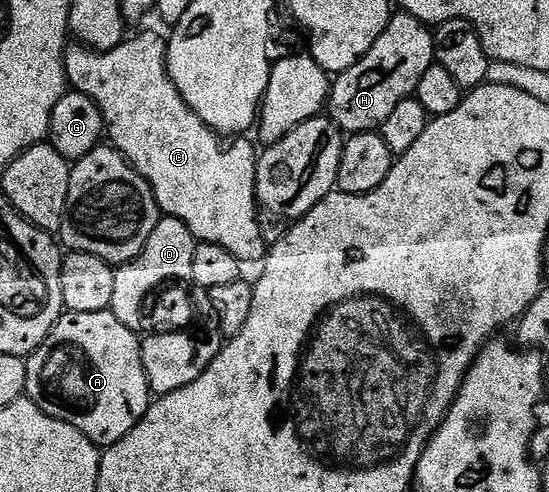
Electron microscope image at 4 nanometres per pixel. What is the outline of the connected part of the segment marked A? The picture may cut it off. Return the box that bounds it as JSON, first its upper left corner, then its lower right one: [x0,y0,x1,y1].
[25,311,151,447]

